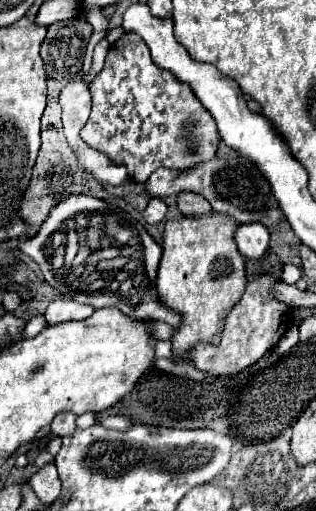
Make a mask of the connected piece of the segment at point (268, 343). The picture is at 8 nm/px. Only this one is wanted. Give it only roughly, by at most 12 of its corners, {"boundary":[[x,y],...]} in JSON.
{"boundary":[[263,274],[227,314],[221,340],[185,356],[205,374],[233,376],[277,346],[291,308]]}

